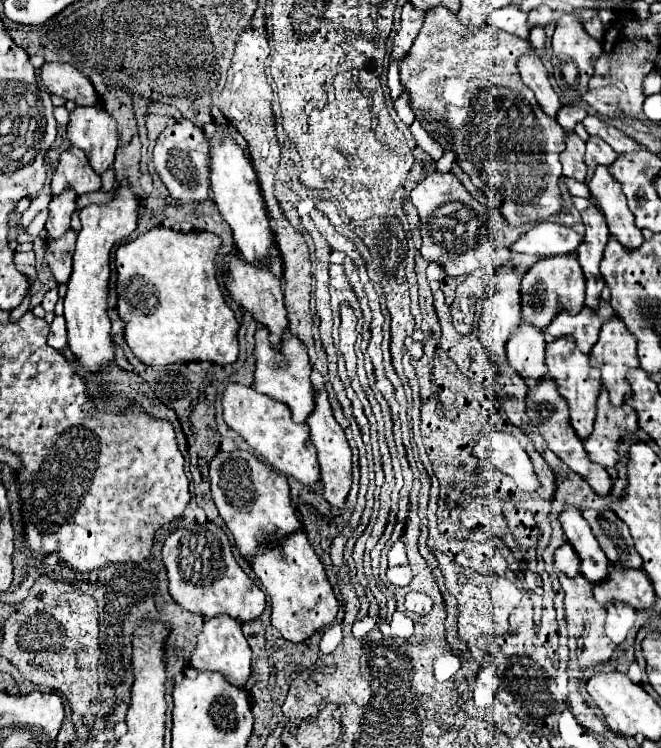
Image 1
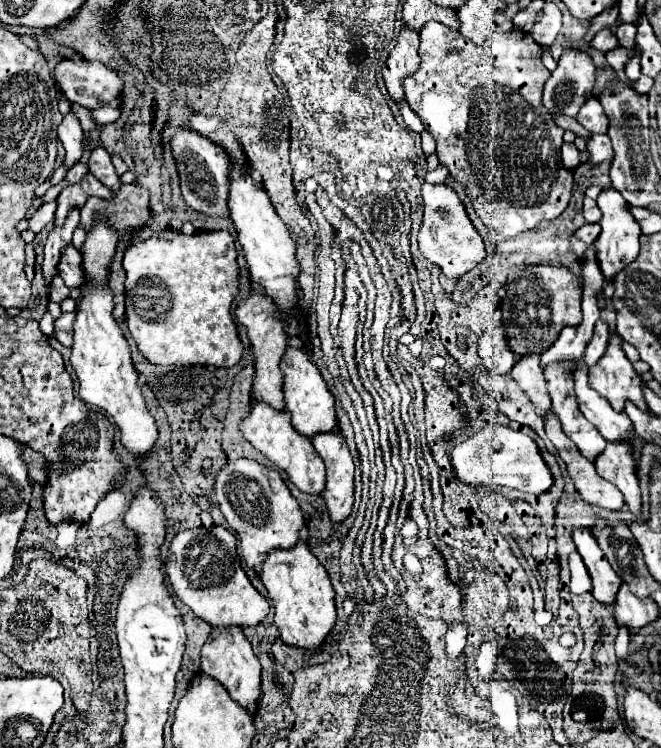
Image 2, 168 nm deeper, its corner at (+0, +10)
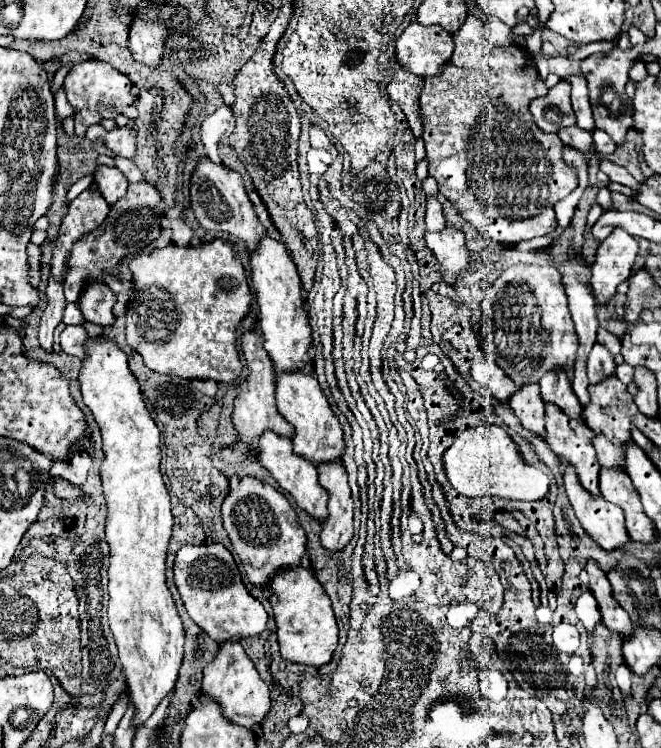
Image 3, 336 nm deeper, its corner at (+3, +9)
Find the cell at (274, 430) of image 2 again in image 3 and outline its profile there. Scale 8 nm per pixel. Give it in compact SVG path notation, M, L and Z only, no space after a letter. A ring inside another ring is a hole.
M265 431L259 439L259 463L273 475L273 479L279 483L279 487L285 489L295 499L297 507L301 507L303 511L309 513L309 517L323 521L325 515L329 515L327 513L329 495L317 481L317 469L313 467L313 463L309 463L307 459L293 453L291 439L285 439L285 437L279 437L277 433Z

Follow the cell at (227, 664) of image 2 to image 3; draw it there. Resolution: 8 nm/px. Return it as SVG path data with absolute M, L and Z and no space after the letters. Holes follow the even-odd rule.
M231 641L223 643L217 657L205 667L203 693L221 705L223 717L227 717L231 723L237 723L245 729L257 729L263 723L263 719L271 707L267 683L259 677L255 665L245 655L243 647L239 643L231 643Z

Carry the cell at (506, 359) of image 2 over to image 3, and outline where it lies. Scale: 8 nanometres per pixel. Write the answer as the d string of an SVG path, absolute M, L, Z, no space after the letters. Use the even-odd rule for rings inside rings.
M479 349L477 357L473 359L471 375L475 381L479 381L483 387L487 387L499 403L507 403L509 397L517 391L513 381L509 381L509 377L493 363L493 359L483 349Z

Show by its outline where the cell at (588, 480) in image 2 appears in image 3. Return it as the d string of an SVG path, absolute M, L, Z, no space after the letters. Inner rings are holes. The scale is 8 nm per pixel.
M565 467L563 479L569 503L575 509L575 515L581 521L587 535L593 537L593 541L607 553L627 547L629 535L625 529L625 517L621 509L605 501L601 495L599 497L589 495L581 487L573 467Z

